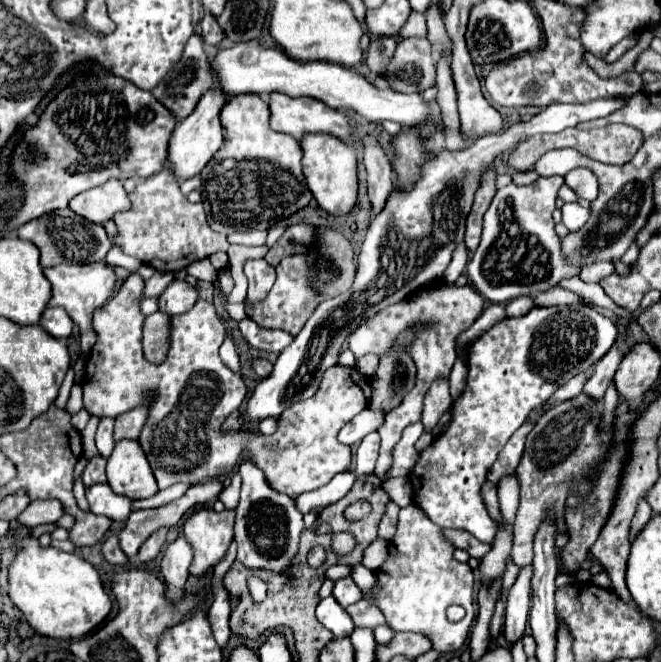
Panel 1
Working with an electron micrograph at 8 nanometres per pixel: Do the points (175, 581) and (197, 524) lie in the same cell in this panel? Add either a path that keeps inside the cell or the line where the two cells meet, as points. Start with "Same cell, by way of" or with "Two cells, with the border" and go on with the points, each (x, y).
Two cells, with the border (182, 533), (186, 536), (194, 550), (194, 560), (189, 568), (191, 574)

